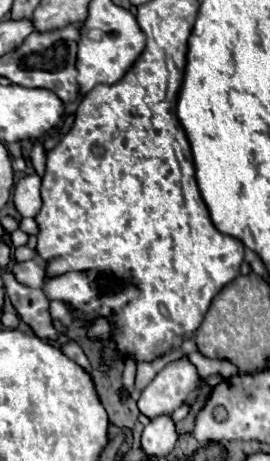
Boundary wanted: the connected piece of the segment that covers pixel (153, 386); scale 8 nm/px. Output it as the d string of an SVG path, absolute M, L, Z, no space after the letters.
M188 357L170 361L142 391L138 409L150 419L156 417L156 413L174 413L196 393L200 383L202 379Z

